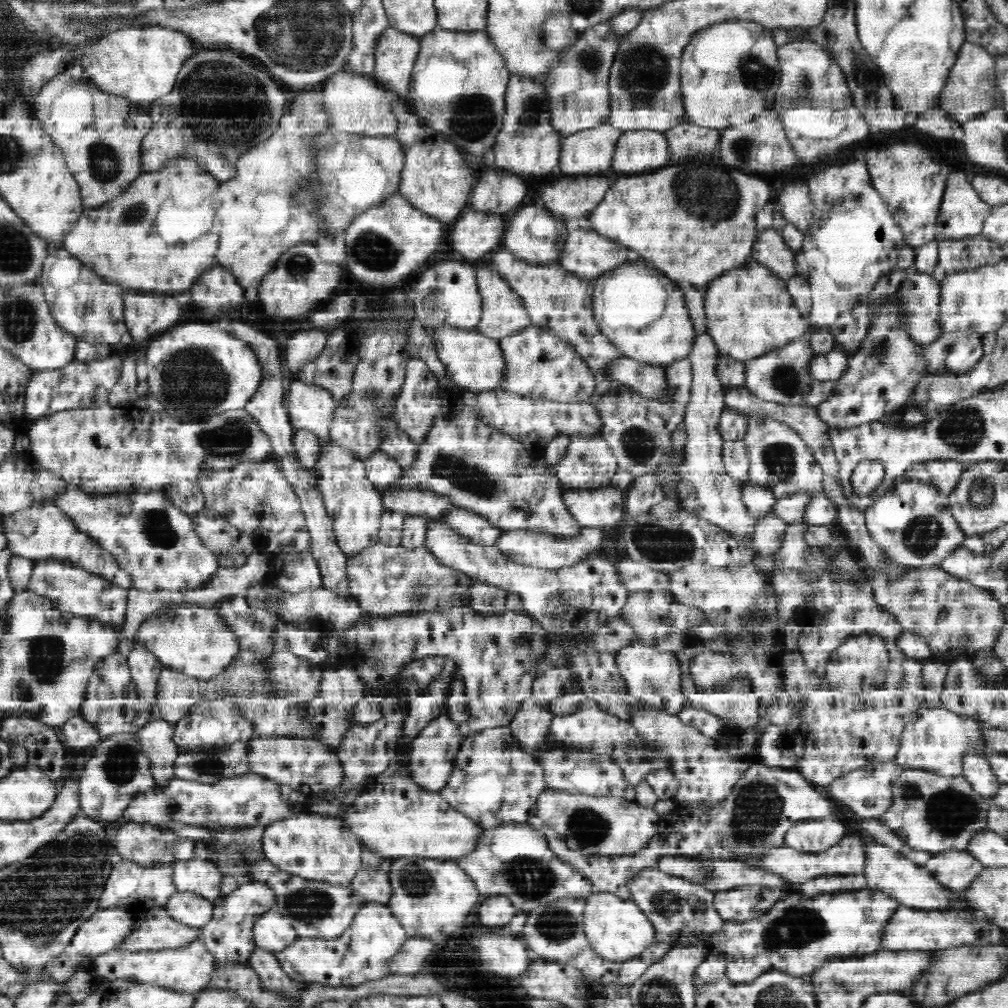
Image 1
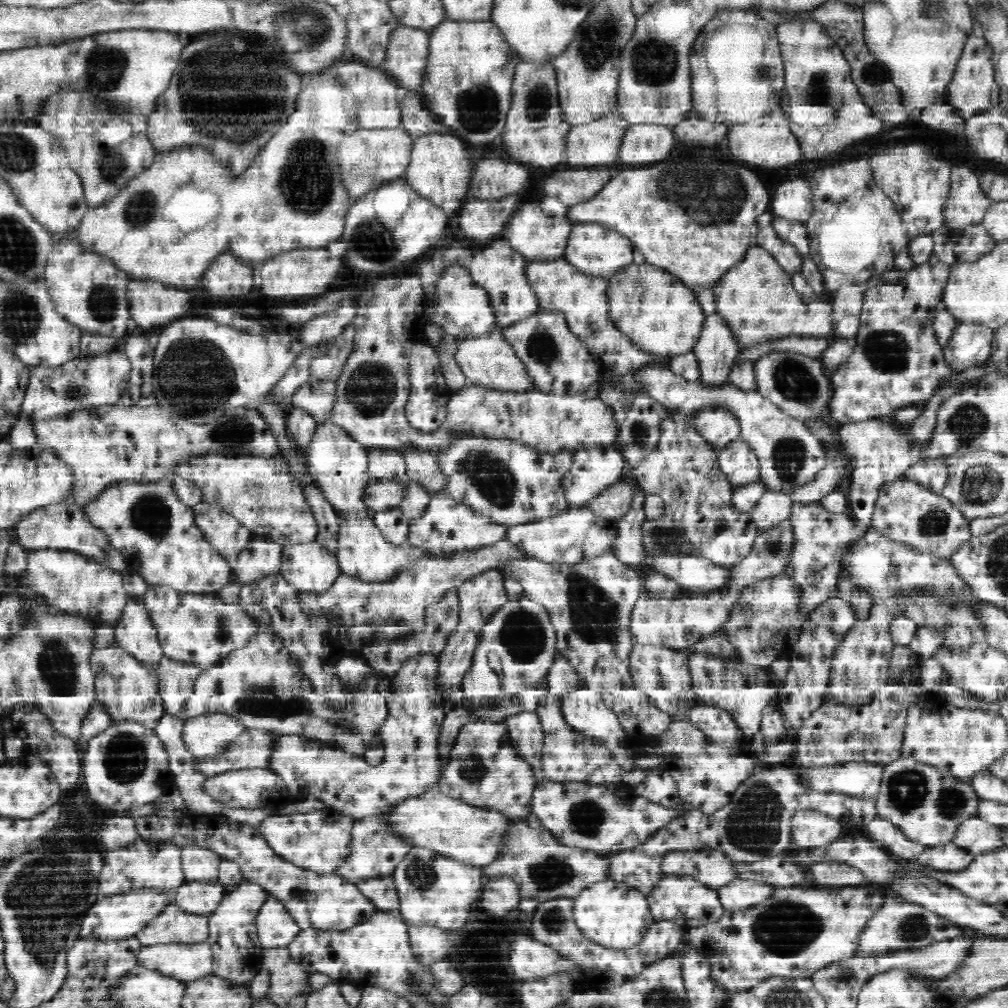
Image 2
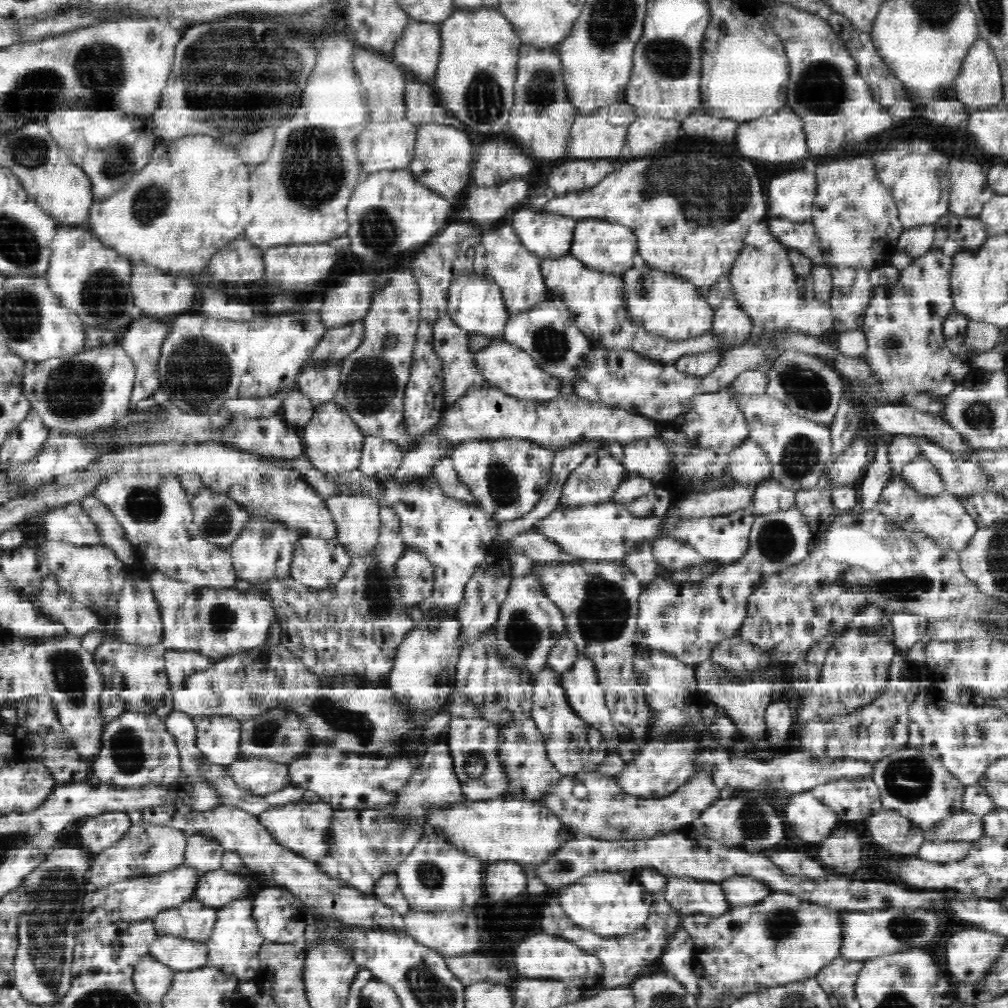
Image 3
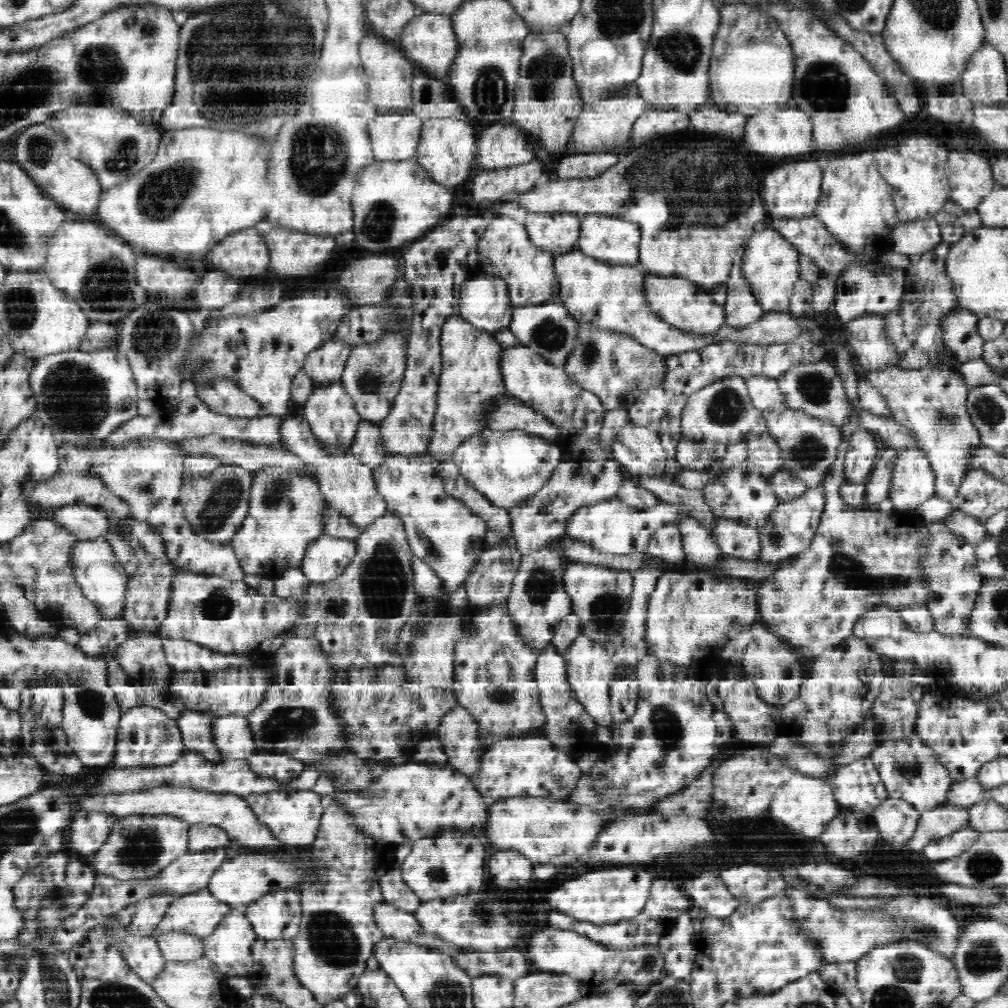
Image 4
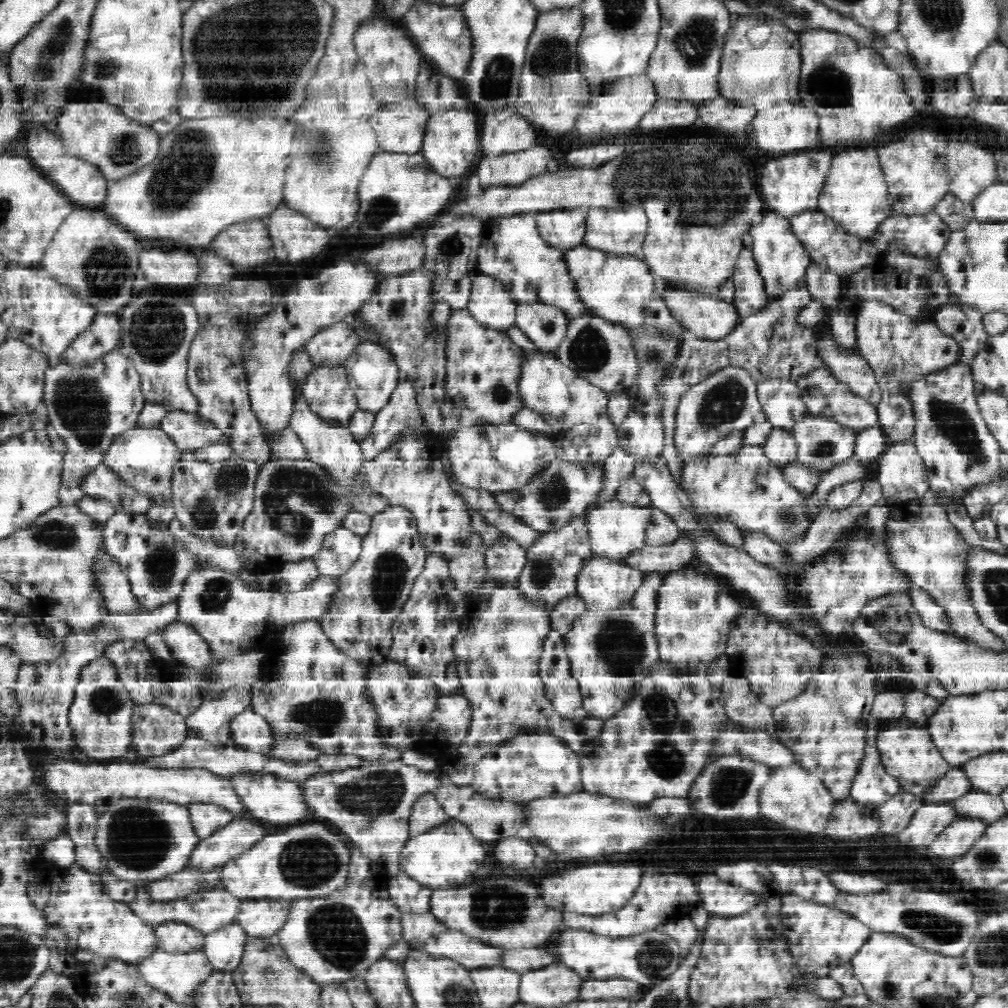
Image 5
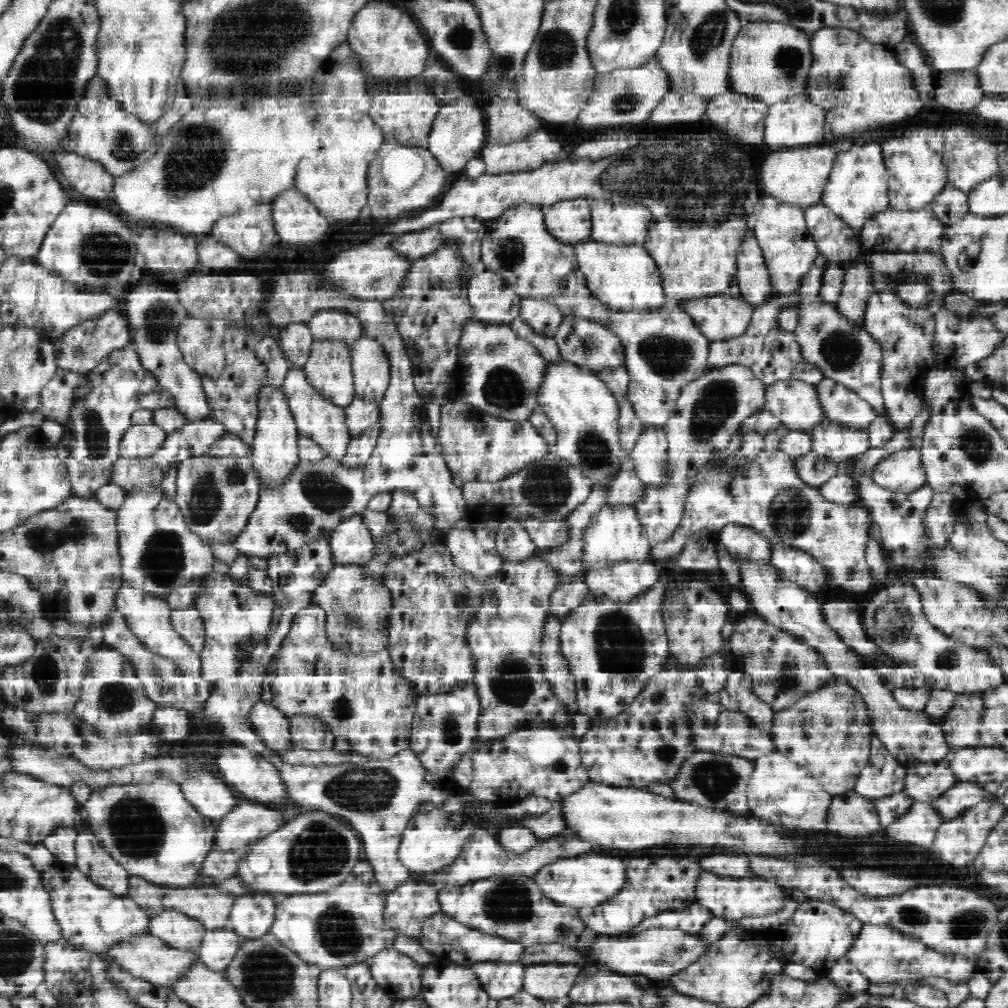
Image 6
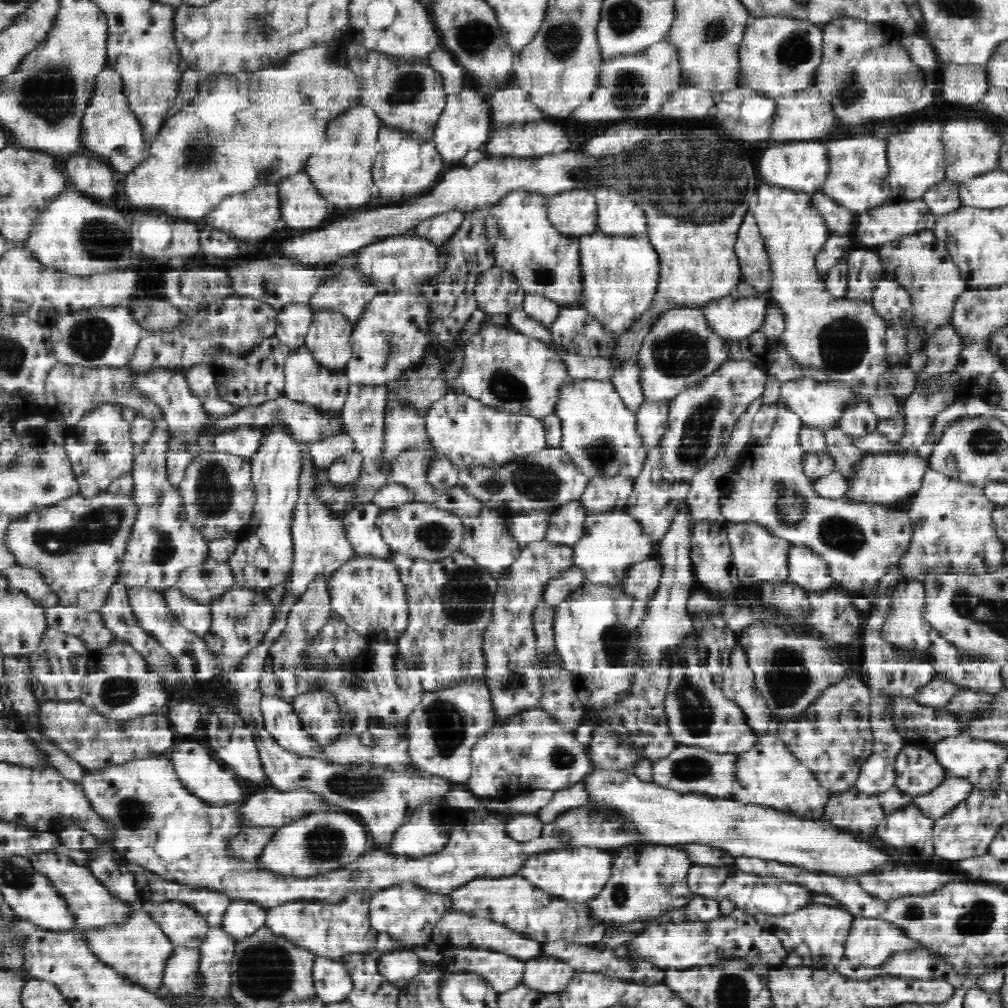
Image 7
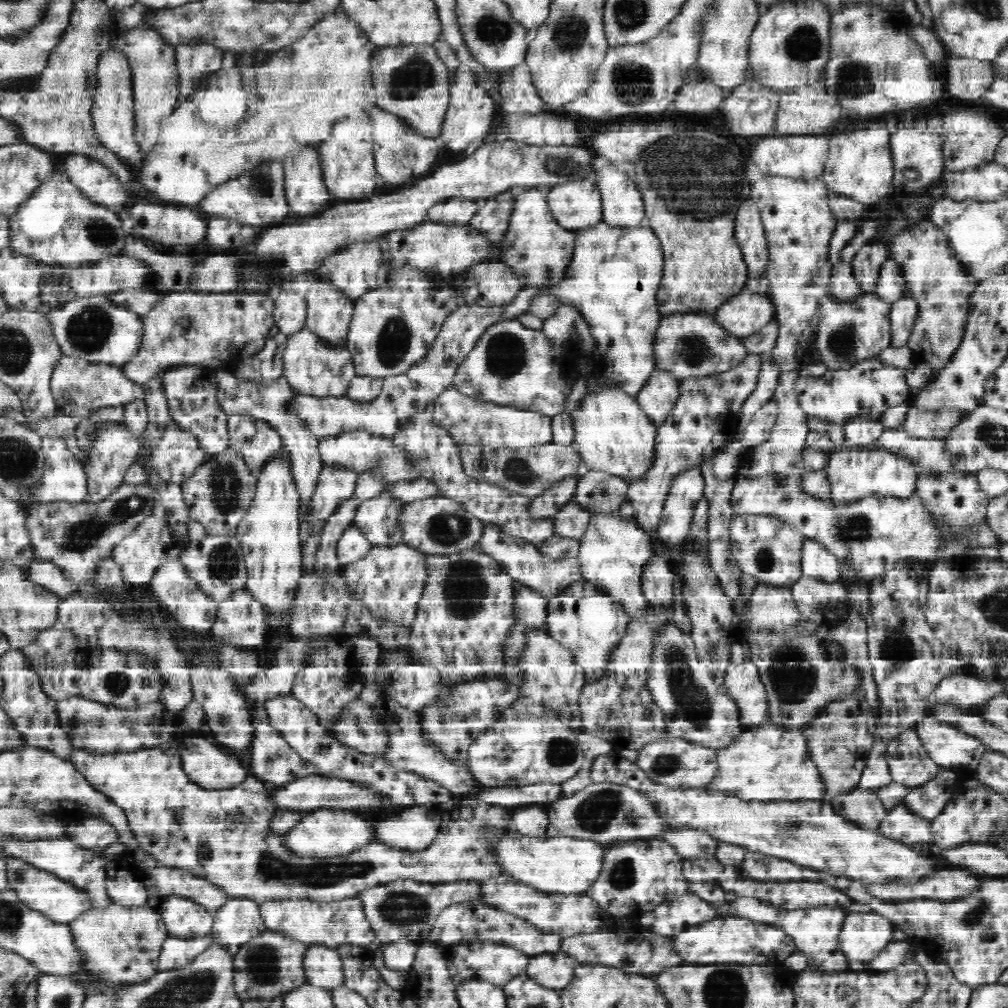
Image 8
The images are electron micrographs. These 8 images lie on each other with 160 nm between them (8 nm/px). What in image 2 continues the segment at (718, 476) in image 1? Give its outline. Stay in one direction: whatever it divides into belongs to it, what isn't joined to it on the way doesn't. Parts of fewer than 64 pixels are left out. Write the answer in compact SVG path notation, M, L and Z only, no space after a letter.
M715 312L706 318L704 330L698 337L692 350L695 351L701 366L701 380L706 385L723 386L728 382L727 377L731 374L734 358L739 354L741 346L736 331L728 325L724 315Z

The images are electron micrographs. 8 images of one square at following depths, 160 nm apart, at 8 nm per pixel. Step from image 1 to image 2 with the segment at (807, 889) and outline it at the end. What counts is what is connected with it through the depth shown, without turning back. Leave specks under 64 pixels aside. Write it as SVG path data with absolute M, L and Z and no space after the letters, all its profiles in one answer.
M824 858L822 862L814 864L810 870L820 886L850 886L850 884L860 884L864 878L860 869L843 860Z

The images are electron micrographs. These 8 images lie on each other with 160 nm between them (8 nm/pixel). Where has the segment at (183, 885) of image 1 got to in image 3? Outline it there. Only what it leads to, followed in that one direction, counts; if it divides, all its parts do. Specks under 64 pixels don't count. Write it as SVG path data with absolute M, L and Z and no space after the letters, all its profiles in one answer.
M201 832L187 835L187 845L183 862L206 873L222 867L222 854L225 848L216 838Z

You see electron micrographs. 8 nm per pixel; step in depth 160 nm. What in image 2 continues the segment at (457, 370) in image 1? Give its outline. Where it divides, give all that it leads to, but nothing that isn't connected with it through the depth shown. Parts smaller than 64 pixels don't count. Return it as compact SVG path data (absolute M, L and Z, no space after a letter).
M502 332L461 339L454 360L470 384L485 386L486 389L505 393L528 393L538 390L534 378L528 372L526 363L516 354L514 347L504 338Z

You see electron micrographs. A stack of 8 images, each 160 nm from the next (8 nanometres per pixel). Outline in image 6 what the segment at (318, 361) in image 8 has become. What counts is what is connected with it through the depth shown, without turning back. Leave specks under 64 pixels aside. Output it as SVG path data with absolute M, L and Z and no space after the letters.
M291 364L281 392L284 394L288 408L293 414L300 436L314 438L329 452L329 456L333 459L338 461L342 458L346 454L346 448L348 448L348 443L352 439L345 423L345 408L332 403L332 401L326 399L324 393L316 389L316 386L307 377L304 364Z

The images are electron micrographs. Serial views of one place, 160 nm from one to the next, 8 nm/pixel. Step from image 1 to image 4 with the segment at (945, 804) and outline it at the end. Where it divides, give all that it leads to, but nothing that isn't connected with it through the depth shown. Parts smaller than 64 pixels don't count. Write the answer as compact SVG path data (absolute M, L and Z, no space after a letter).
M914 732L903 738L887 736L872 752L872 761L876 762L876 768L882 776L882 782L887 788L889 797L910 802L918 812L946 804L948 786L952 779L948 770L939 762L936 752Z

